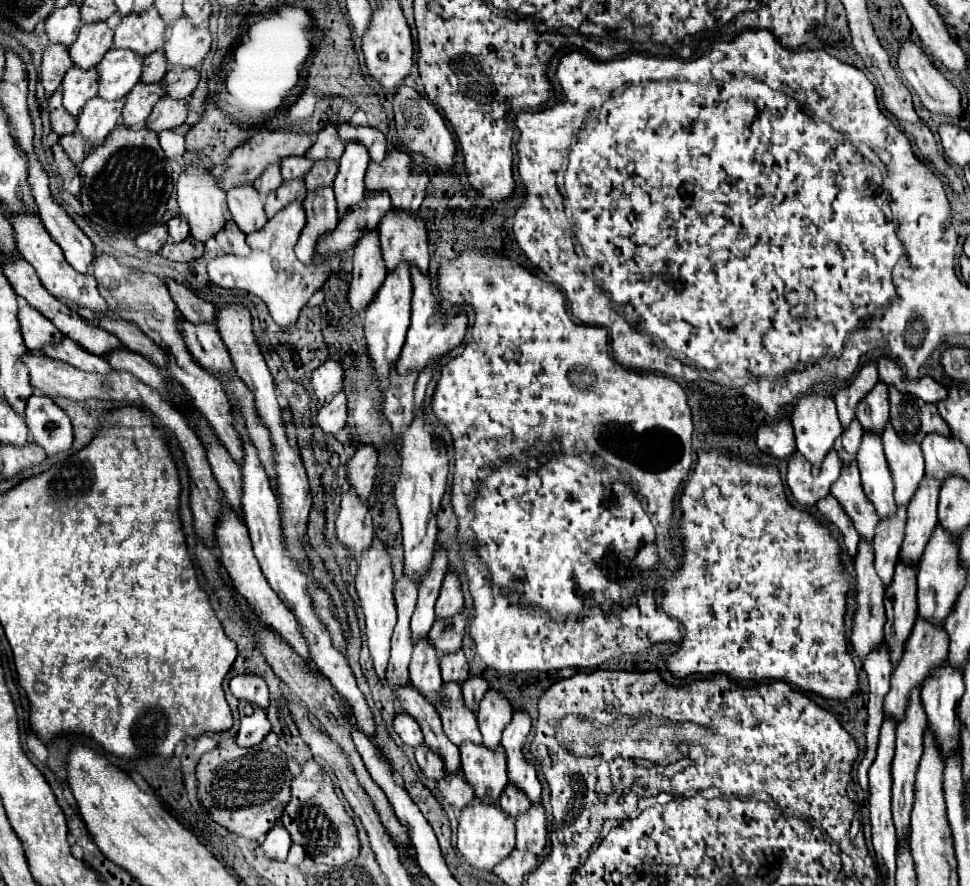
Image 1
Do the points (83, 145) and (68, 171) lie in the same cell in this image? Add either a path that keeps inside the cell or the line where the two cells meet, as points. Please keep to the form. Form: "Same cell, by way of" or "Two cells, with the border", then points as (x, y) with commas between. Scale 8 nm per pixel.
Two cells, with the border (59, 143), (62, 145), (62, 148), (64, 148), (65, 153), (70, 157), (70, 160), (76, 166), (80, 167)

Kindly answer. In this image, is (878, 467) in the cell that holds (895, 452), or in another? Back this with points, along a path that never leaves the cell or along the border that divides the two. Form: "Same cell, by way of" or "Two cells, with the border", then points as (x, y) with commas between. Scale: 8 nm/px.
Two cells, with the border (881, 435), (884, 452), (894, 481), (894, 498), (897, 505)

